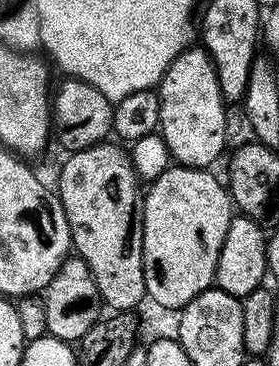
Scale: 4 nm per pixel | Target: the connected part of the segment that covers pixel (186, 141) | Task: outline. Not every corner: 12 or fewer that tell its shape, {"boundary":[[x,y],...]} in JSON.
{"boundary":[[203,46],[160,78],[158,134],[171,162],[211,168],[229,108]]}

